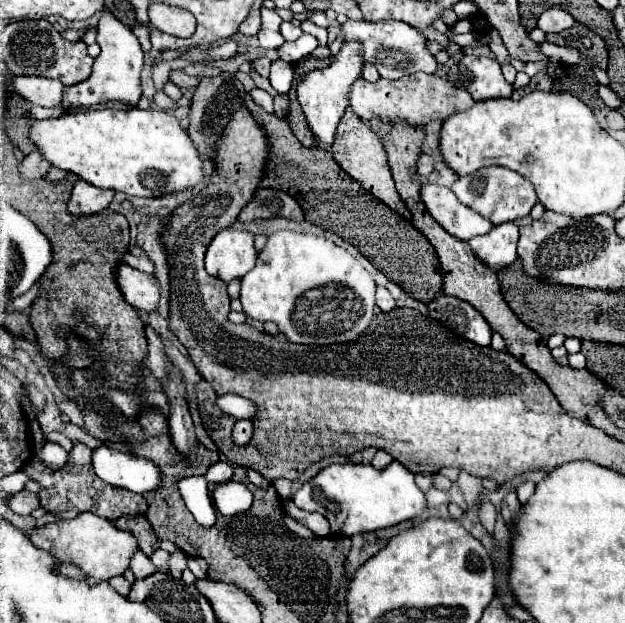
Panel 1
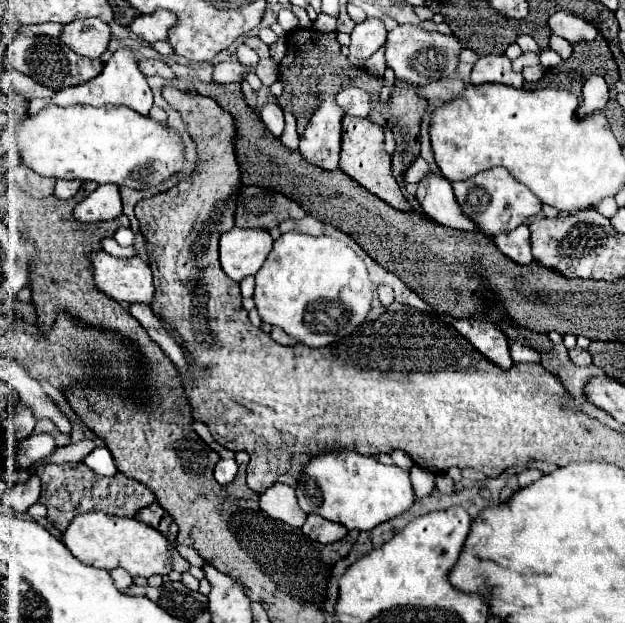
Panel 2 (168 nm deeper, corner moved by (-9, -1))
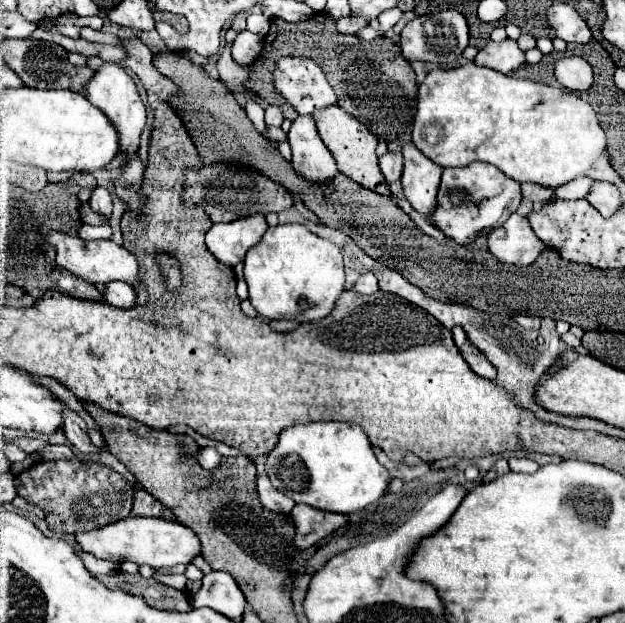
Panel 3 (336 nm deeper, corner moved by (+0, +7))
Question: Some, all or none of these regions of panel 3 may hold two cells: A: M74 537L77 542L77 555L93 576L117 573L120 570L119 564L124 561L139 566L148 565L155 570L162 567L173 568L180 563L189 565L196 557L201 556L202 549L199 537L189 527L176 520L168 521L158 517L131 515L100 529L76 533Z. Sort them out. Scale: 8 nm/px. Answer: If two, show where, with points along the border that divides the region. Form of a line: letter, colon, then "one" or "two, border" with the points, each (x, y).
A: two, border (77, 549), (90, 552), (99, 558), (110, 559), (118, 564)

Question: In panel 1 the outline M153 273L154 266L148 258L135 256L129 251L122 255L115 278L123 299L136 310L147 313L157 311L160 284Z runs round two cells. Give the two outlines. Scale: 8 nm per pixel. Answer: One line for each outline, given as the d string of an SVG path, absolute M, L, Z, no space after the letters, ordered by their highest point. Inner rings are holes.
M129 251L122 255L122 263L136 268L136 270L140 270L143 273L154 273L154 266L148 258L144 258L143 256L135 256L129 253Z
M120 263L115 278L123 299L130 306L147 313L157 311L160 284L152 274L143 273L127 264Z

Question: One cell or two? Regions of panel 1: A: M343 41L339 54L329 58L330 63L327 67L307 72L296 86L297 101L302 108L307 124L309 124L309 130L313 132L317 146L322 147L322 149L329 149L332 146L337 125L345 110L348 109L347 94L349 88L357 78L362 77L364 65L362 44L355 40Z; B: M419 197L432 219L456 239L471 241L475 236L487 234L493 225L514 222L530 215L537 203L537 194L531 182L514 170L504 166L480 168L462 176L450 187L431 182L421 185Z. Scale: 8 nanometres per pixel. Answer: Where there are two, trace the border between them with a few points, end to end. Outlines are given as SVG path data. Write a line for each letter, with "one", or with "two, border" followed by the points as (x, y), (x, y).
A: one
B: two, border (450, 187), (454, 195), (462, 203), (474, 209), (494, 224)

